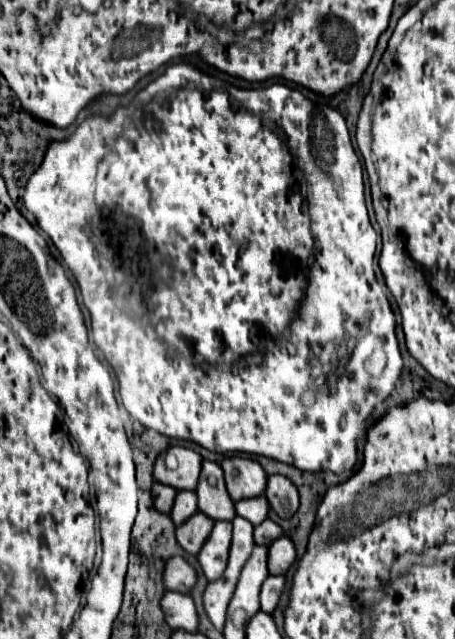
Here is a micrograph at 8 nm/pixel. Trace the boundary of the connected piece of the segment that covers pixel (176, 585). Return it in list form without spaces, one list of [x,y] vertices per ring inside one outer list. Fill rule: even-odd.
[[[170,557],[166,561],[166,565],[164,565],[164,587],[166,587],[166,591],[190,593],[194,583],[196,583],[196,571],[182,557]]]

